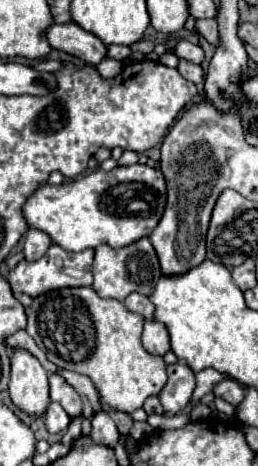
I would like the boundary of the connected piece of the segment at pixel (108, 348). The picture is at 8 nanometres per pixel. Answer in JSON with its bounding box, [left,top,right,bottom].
[25,287,167,413]

